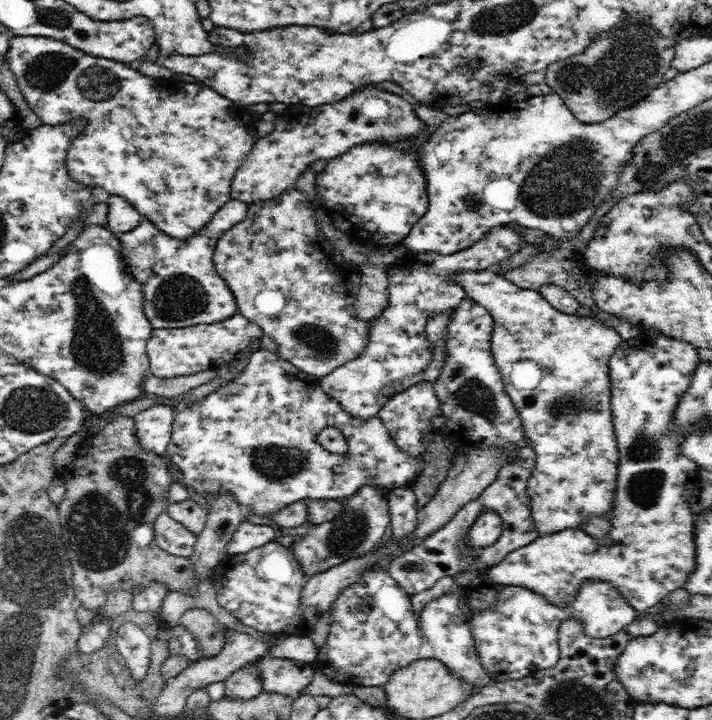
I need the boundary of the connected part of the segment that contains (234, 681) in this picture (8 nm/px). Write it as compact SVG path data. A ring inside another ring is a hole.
M249 663L234 674L231 674L225 681L226 700L250 700L258 696L261 689L261 678L255 668L255 663Z

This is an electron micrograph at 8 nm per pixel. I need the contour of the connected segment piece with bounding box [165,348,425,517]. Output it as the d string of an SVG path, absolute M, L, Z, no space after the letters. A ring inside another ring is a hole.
M258 349L254 351L247 360L247 365L238 375L236 379L232 379L226 384L222 384L216 391L206 395L193 405L183 405L176 409L174 415L174 422L172 425L171 439L168 448L166 449L166 457L169 462L174 462L179 470L184 475L184 485L186 488L193 488L198 494L202 495L204 499L208 499L209 495L230 495L232 499L247 513L259 515L260 517L268 517L269 515L276 515L282 508L286 508L290 504L298 501L312 500L346 500L353 496L358 490L363 487L376 487L376 489L396 489L399 487L411 488L414 486L415 479L420 475L424 468L424 461L404 453L396 440L390 435L390 431L386 429L380 417L371 419L360 419L354 415L350 415L348 411L344 410L342 405L338 404L336 399L330 397L322 390L318 377L306 374L304 371L295 367L290 361L278 357L277 353L270 352L266 349ZM326 427L337 428L344 436L348 445L348 450L343 454L334 454L327 451L319 442L318 434Z

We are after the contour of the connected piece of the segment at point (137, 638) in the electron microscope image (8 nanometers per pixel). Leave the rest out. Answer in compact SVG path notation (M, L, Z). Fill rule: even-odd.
M125 623L116 634L116 646L135 681L143 681L150 664L150 637L132 623Z

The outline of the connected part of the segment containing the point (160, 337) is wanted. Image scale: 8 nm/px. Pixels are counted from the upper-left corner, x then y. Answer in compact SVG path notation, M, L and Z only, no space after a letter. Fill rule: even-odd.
M240 313L217 323L186 328L153 329L146 343L149 372L156 378L169 379L174 376L190 376L202 370L215 369L234 361L242 350L248 348L254 338L260 339L264 335L260 325L250 322Z

